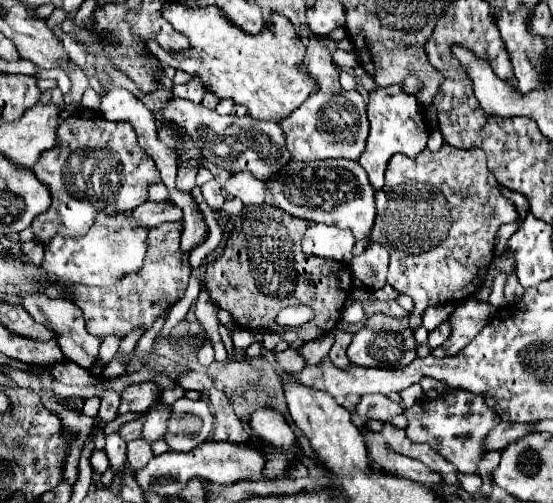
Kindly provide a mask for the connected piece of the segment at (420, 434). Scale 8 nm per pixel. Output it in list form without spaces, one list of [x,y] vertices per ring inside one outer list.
[[[453,388],[435,400],[419,402],[407,408],[407,436],[413,442],[425,442],[435,448],[443,458],[455,464],[455,468],[463,474],[479,474],[479,462],[489,452],[485,450],[485,438],[497,422],[501,422],[499,414],[485,402],[483,394],[473,394],[469,390]]]

